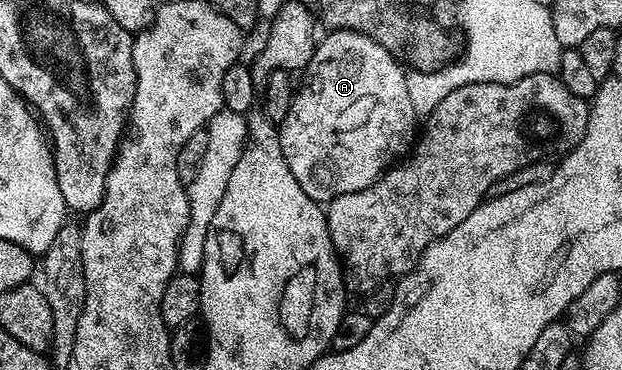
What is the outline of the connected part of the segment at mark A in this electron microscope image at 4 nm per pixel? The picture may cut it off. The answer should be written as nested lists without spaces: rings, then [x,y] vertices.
[[[335,29],[326,34],[322,41],[320,38],[316,42],[304,74],[305,86],[294,92],[293,105],[279,125],[283,159],[287,159],[291,175],[295,175],[295,183],[318,203],[328,203],[339,195],[351,195],[363,191],[363,187],[371,187],[371,183],[412,150],[419,133],[419,118],[415,107],[411,107],[411,95],[407,95],[409,78],[406,70],[401,70],[402,62],[378,41],[362,33]]]

